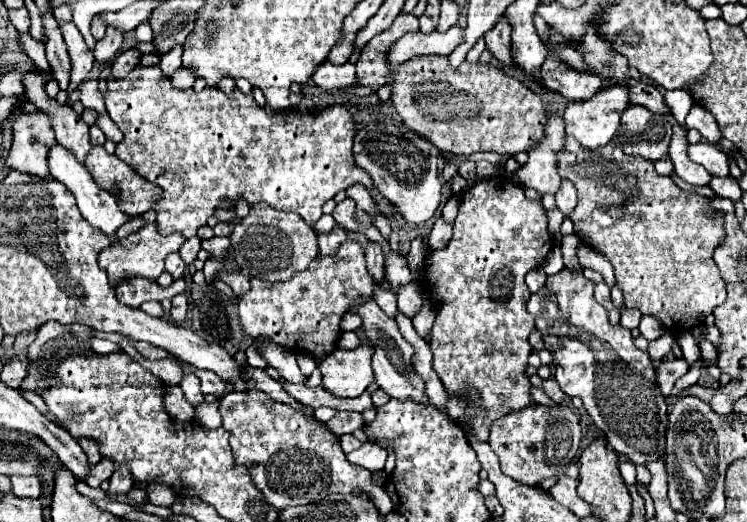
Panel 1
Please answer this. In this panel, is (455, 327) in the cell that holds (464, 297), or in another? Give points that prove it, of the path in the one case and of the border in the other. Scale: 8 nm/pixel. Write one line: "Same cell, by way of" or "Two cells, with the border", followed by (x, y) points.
Same cell, by way of (461, 313)

